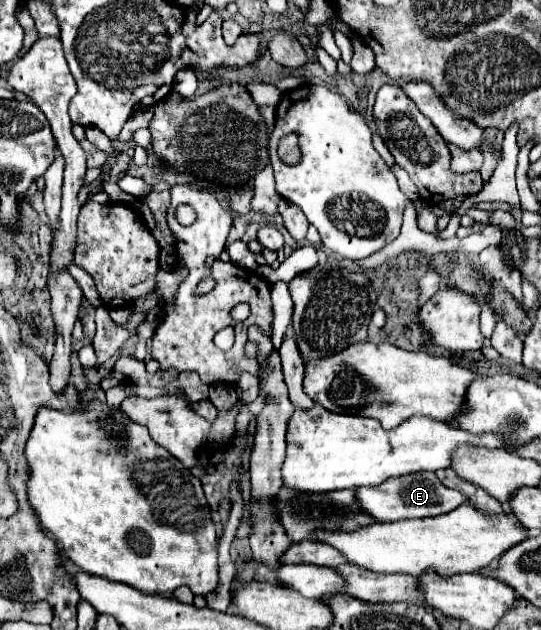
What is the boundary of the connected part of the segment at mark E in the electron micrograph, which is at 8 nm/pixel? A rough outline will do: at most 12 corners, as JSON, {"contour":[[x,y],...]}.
{"contour":[[435,473],[359,487],[359,507],[385,523],[437,517],[467,497]]}

